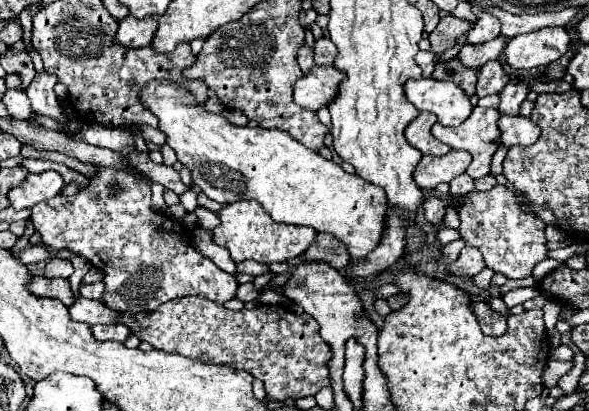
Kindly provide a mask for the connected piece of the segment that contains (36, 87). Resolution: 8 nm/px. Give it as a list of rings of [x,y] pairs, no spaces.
[[[41,71],[35,75],[35,81],[27,87],[25,93],[27,93],[35,113],[41,113],[41,115],[47,115],[47,117],[53,117],[53,119],[65,123],[67,117],[61,113],[59,103],[57,103],[57,95],[53,91],[55,83],[57,83],[55,75]]]

